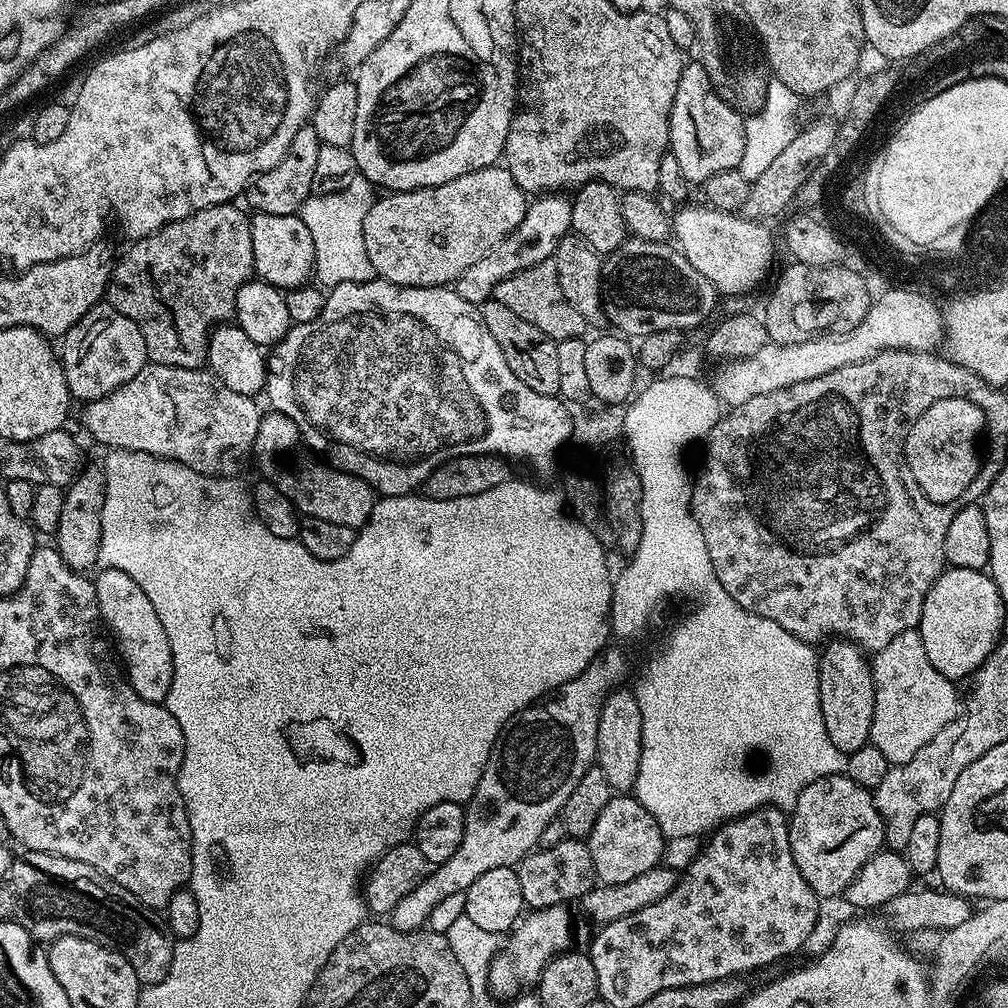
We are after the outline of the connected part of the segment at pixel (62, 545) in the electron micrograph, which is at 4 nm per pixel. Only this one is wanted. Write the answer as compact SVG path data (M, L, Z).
M99 463L90 464L81 467L80 473L68 485L62 502L62 519L58 521L58 530L54 533L54 546L58 554L62 554L62 562L75 572L95 569L100 559L106 474Z

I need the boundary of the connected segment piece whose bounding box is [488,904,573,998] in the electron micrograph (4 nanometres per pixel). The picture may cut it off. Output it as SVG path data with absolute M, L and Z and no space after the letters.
M562 904L532 910L512 929L488 970L488 986L497 997L512 998L521 990L539 985L540 971L549 964L552 957L561 950L573 947L572 916L568 911L569 909Z

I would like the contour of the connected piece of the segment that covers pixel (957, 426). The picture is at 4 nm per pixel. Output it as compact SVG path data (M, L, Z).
M962 396L936 404L926 412L916 428L912 428L910 434L908 464L914 470L914 480L918 478L922 488L926 488L928 494L938 502L952 502L952 498L960 498L962 502L964 494L972 488L974 480L982 476L990 462L996 462L1000 468L1005 467L1006 457L994 456L992 442L982 440L986 438L986 429L989 427L989 413L978 410L974 402L968 402Z

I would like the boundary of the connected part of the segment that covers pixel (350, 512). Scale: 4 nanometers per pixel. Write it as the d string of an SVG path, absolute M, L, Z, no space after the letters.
M336 470L331 474L333 476L311 476L310 473L306 472L303 475L290 476L280 472L274 476L274 482L286 494L286 498L290 498L296 511L304 516L323 518L326 522L338 522L341 526L350 526L357 530L363 528L377 502L376 489L372 488L366 481L359 480L347 472Z

